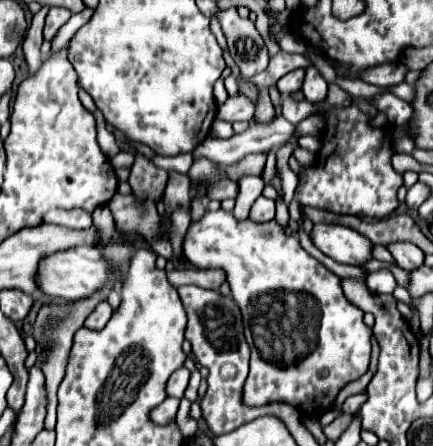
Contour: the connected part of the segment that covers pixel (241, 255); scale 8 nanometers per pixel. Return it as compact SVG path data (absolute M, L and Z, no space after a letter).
M205 210L203 218L199 222L191 222L191 226L189 226L189 230L187 230L185 238L183 238L183 256L195 268L201 268L201 270L221 268L221 270L225 270L225 280L227 280L227 284L231 288L233 300L237 302L237 306L241 310L243 326L245 326L245 338L247 338L247 344L251 348L251 372L249 372L249 378L247 378L245 388L243 388L243 402L245 404L249 404L249 406L263 406L263 404L271 404L271 402L289 402L291 406L295 406L303 414L319 418L327 410L331 410L333 400L335 400L335 396L337 396L337 392L341 390L343 384L347 384L351 380L357 380L357 378L361 378L367 372L369 358L371 358L371 334L369 334L369 328L363 322L363 310L359 310L357 306L347 302L347 298L343 296L343 290L339 286L339 278L333 272L329 272L319 260L309 256L301 248L297 238L285 234L285 228L277 220L273 220L273 222L249 222L249 218L245 218L245 220L233 218L233 212L225 212L225 210L211 212L211 210Z

